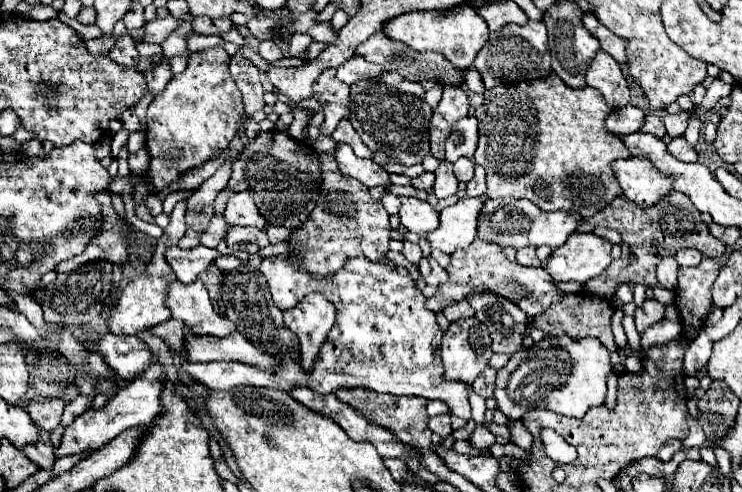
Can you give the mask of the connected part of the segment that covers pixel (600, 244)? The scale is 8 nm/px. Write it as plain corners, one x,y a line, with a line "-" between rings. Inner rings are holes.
574,233
562,247
550,253
544,269
554,281
576,281
584,285
612,263
610,247
610,241
594,233

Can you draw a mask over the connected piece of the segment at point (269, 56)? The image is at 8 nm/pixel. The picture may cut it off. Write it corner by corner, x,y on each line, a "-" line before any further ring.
265,40
261,42
259,46
259,54
270,62
282,58
282,52
273,40

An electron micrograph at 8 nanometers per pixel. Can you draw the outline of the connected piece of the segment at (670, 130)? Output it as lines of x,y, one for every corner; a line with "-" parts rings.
682,111
682,113
678,113
678,115
664,115
662,121
664,121
664,125
666,125
666,133
668,133
672,139
682,137
684,131
686,131
686,125
688,125
688,117
690,117
688,111

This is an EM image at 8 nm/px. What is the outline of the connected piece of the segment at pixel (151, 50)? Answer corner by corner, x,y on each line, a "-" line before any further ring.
136,41
136,49
138,49
140,57
150,57
150,55
162,53
160,45
152,45
152,43
146,43
146,41

